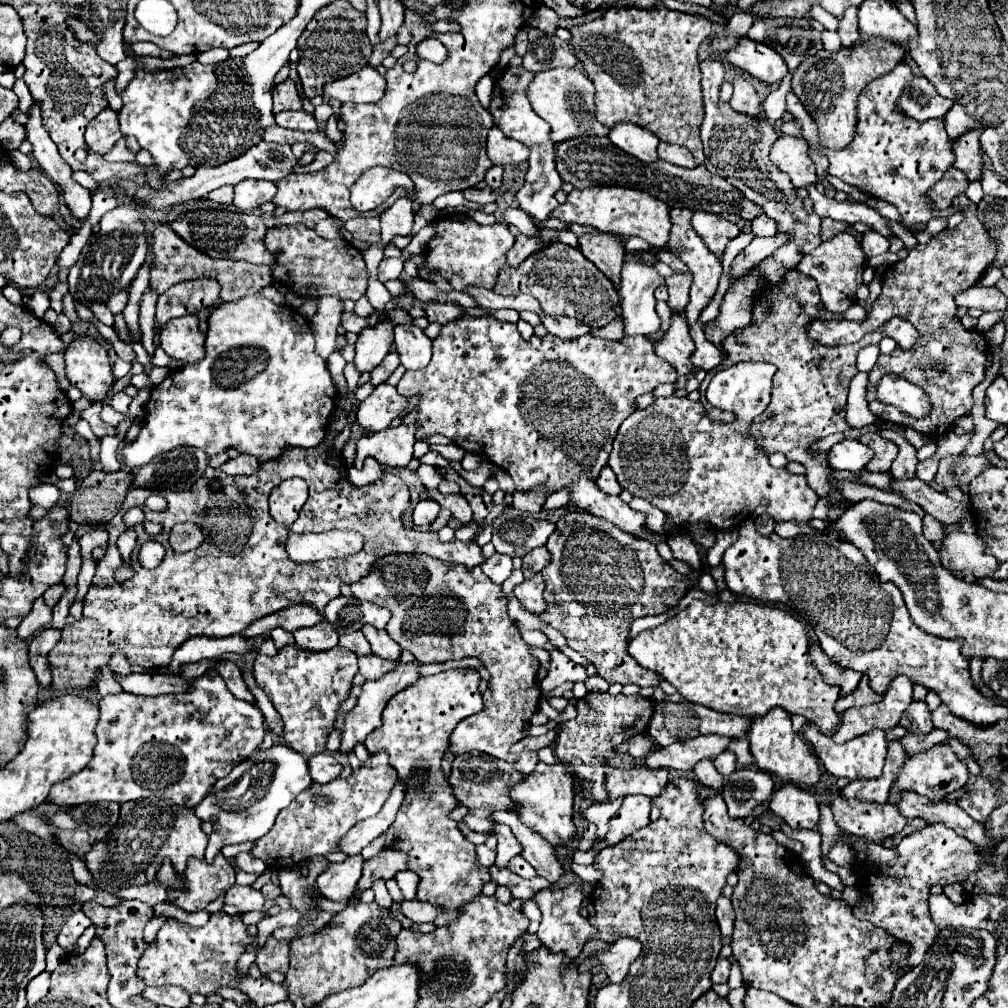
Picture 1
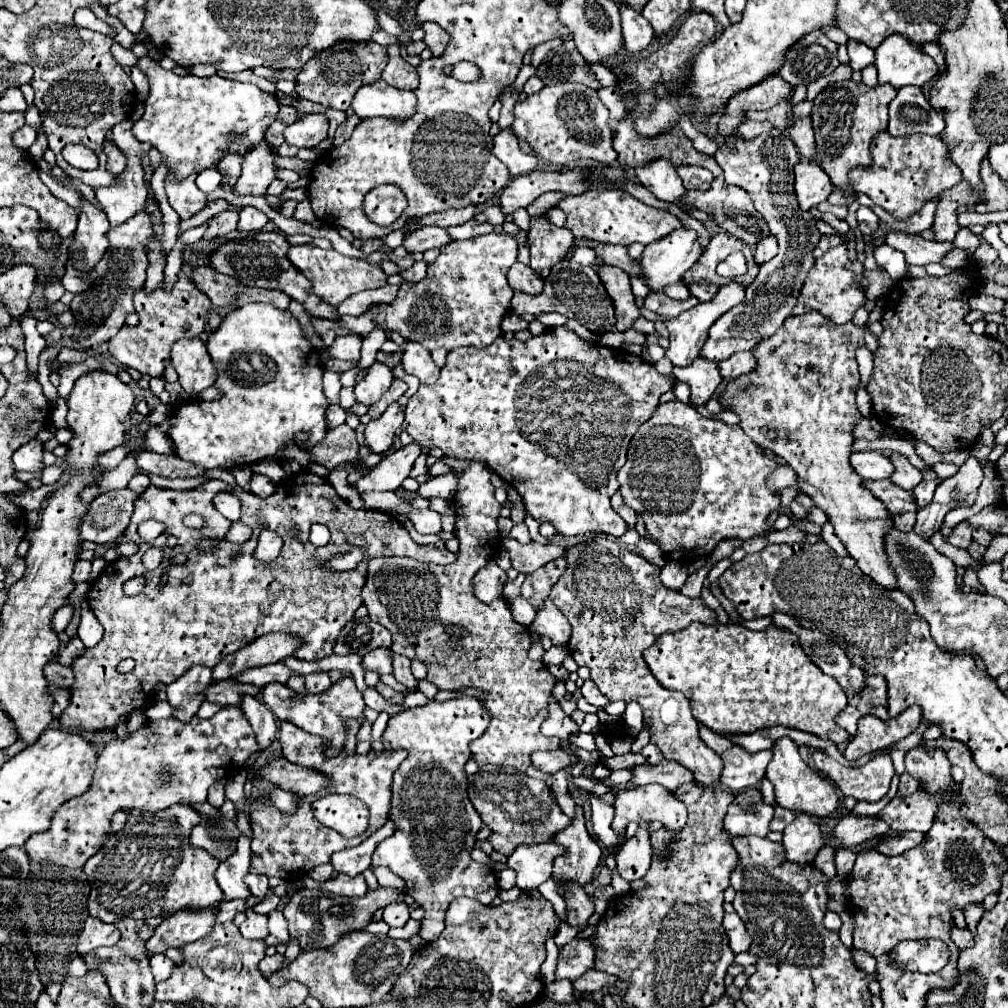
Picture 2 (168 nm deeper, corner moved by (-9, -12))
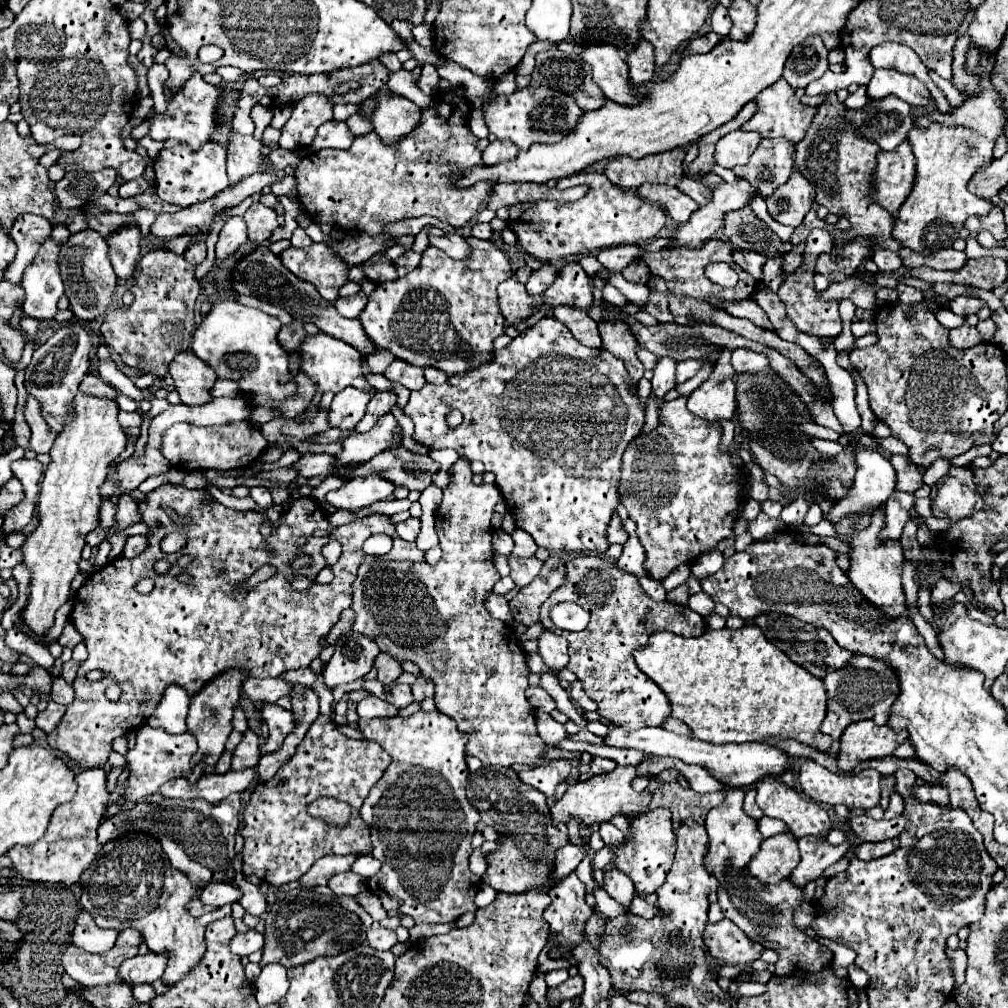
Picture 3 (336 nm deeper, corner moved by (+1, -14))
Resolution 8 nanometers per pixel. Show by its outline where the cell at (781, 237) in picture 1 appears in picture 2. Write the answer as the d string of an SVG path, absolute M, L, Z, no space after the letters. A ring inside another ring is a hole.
M730 282L726 286L720 288L720 292L710 300L710 302L700 302L698 306L682 312L680 316L666 320L668 332L670 332L670 346L666 348L666 358L674 364L674 366L690 366L694 362L694 358L698 356L698 352L702 350L702 344L706 342L706 332L710 330L710 324L714 324L714 320L718 320L718 316L722 316L724 312L728 312L730 308L738 306L742 302L742 292L744 288L736 282Z

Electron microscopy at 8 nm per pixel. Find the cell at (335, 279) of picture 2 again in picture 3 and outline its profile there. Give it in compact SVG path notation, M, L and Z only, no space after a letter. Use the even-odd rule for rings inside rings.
M312 244L308 248L290 246L280 254L280 260L292 274L314 284L326 302L334 302L338 290L348 282L350 266L328 244Z

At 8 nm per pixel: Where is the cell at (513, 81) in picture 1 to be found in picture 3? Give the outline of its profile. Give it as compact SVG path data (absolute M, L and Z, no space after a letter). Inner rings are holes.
M548 262L542 264L542 268L534 270L534 272L530 274L528 282L526 282L528 294L532 294L532 296L544 294L546 286L550 286L550 282L554 280L554 276L556 276L556 266L552 266L552 264L548 264Z

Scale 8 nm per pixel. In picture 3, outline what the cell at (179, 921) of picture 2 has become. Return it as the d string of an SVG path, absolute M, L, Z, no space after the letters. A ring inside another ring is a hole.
M148 952L144 956L136 954L122 962L120 978L126 980L128 984L154 982L164 974L166 962L168 962L168 954L156 954L156 952Z

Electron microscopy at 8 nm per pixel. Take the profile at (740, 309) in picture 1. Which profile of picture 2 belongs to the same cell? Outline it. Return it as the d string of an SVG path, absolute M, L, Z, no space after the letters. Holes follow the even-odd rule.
M772 128L754 140L740 140L736 152L724 144L722 148L718 148L714 158L724 170L726 184L736 184L750 192L756 210L764 216L766 224L770 226L770 232L778 240L778 254L770 262L760 266L756 280L746 288L744 302L738 304L738 308L720 316L708 332L708 340L700 356L708 362L722 362L734 352L752 350L760 340L770 338L792 314L806 274L814 266L812 252L822 234L816 230L812 214L798 210L798 202L794 200L792 168L800 160L800 154L794 142L784 132Z

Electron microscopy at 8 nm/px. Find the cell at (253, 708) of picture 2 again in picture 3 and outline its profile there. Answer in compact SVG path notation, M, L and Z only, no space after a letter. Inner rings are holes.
M252 728L242 734L242 742L236 746L232 756L232 770L244 770L256 766L260 760L260 736Z

